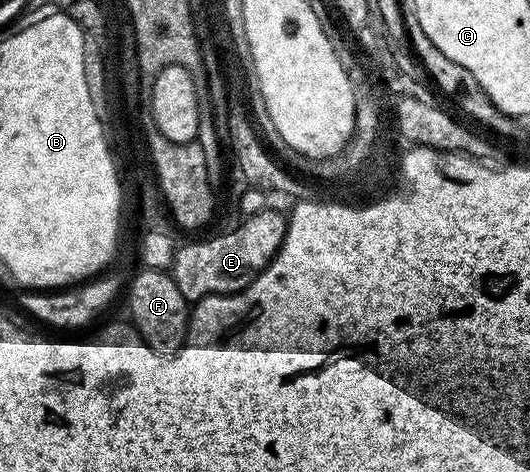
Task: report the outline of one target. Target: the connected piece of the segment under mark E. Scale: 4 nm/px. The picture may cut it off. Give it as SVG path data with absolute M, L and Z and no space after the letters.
M268 207L242 223L244 225L237 226L232 233L216 241L199 241L184 249L182 246L176 252L173 276L188 303L200 301L211 293L240 293L275 258L275 253L283 245L283 236L287 233L287 217L279 214L274 207Z

